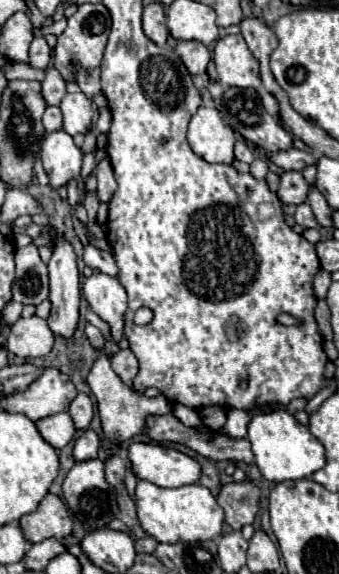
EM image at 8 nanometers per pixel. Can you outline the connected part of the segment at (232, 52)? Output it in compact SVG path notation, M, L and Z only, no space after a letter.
M225 35L215 43L213 61L217 65L219 83L225 87L259 89L259 63L247 49L243 35Z

